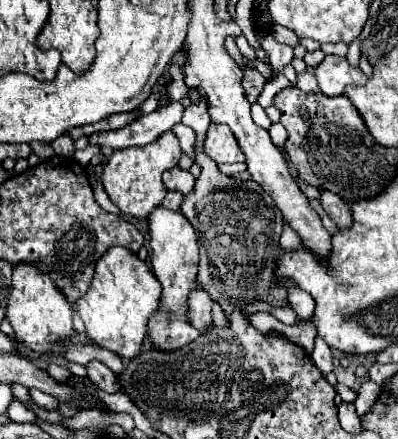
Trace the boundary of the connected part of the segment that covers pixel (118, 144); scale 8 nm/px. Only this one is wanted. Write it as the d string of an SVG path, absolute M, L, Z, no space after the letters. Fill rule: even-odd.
M170 103L166 107L156 109L154 113L148 113L134 123L126 125L124 129L118 131L106 131L106 133L94 133L90 135L90 145L100 145L100 147L110 147L110 149L126 149L126 147L136 147L136 145L148 145L162 137L168 129L180 123L184 113L182 103Z

